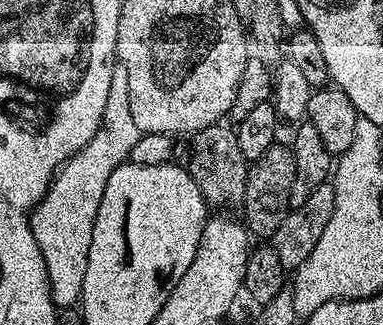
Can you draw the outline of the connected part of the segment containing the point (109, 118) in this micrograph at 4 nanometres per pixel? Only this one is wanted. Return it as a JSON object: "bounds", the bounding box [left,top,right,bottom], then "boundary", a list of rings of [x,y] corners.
{"bounds":[31,69,141,309],"boundary":[[[117,69],[109,85],[109,97],[105,97],[105,113],[97,133],[89,141],[89,145],[81,148],[77,154],[68,159],[55,173],[43,200],[31,212],[31,232],[41,249],[41,257],[45,257],[45,269],[51,286],[51,299],[56,308],[71,309],[83,298],[85,285],[85,265],[89,265],[89,245],[93,241],[93,221],[97,221],[97,209],[101,205],[101,197],[105,193],[105,185],[109,185],[109,177],[113,177],[113,169],[128,162],[131,150],[141,136],[137,125],[133,122],[133,112],[129,109],[129,81],[122,69]]]}

